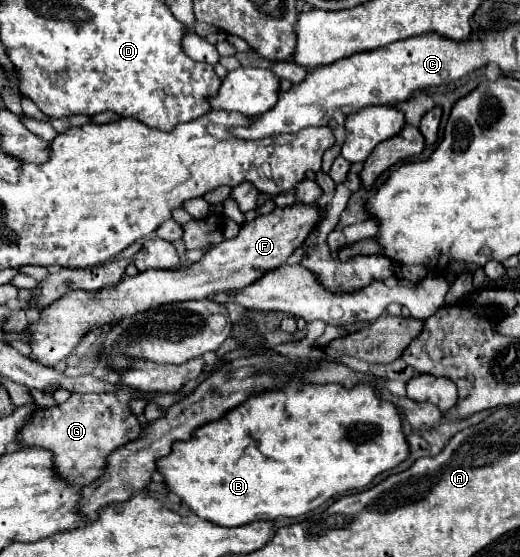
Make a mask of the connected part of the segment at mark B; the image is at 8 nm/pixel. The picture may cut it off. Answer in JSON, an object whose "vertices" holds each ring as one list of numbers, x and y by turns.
{"vertices":[[300,379,288,381,282,389,270,389,256,393,244,401,244,405,238,405,236,409,228,411,220,421,208,423,192,433,188,441,178,441,172,445,172,453,158,461,158,471,164,475,164,481,172,493,176,493,198,517,204,517,216,525,222,527,240,527,248,525,252,521,272,521,276,517,300,517,308,511,318,509,322,503,326,503,332,497,344,495,348,491,362,491,366,489,374,477,382,471,390,471,398,467,402,461,406,461,410,455,410,445,406,441,404,429,402,429,402,415,398,407,392,401,384,401,380,395,376,395,376,387,370,383,356,383,352,389,344,389,344,385,328,383,328,385,310,385]]}

